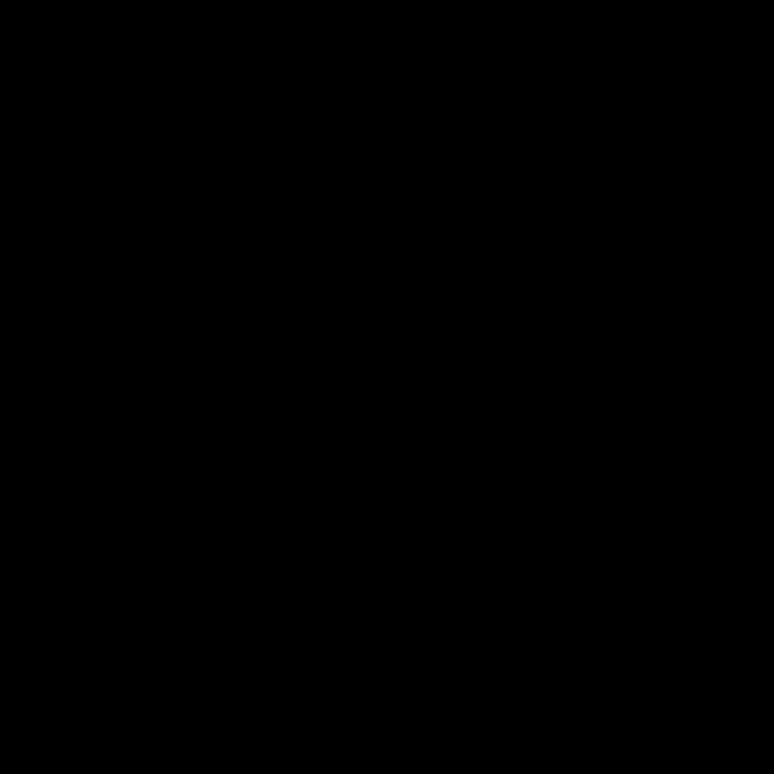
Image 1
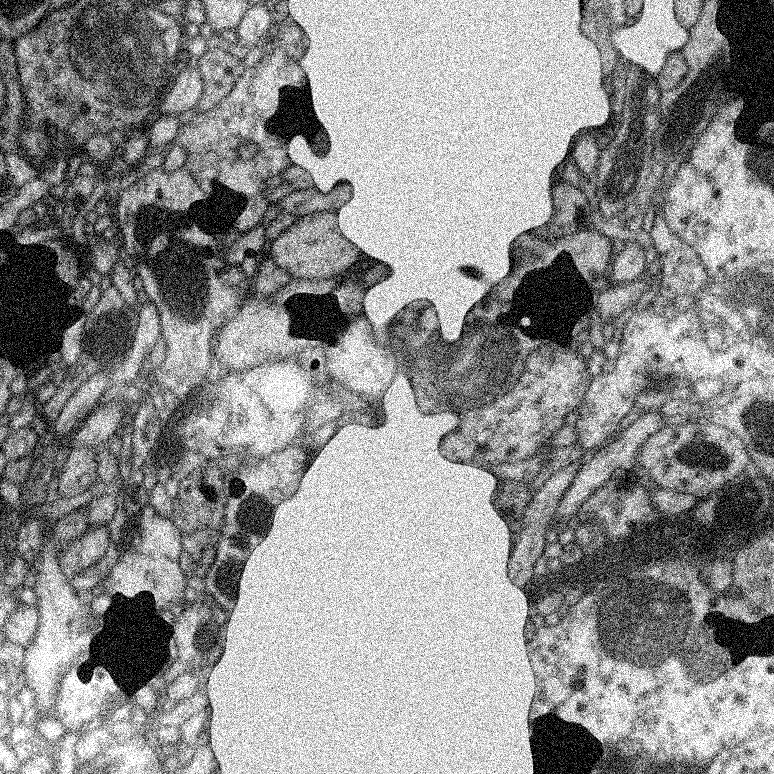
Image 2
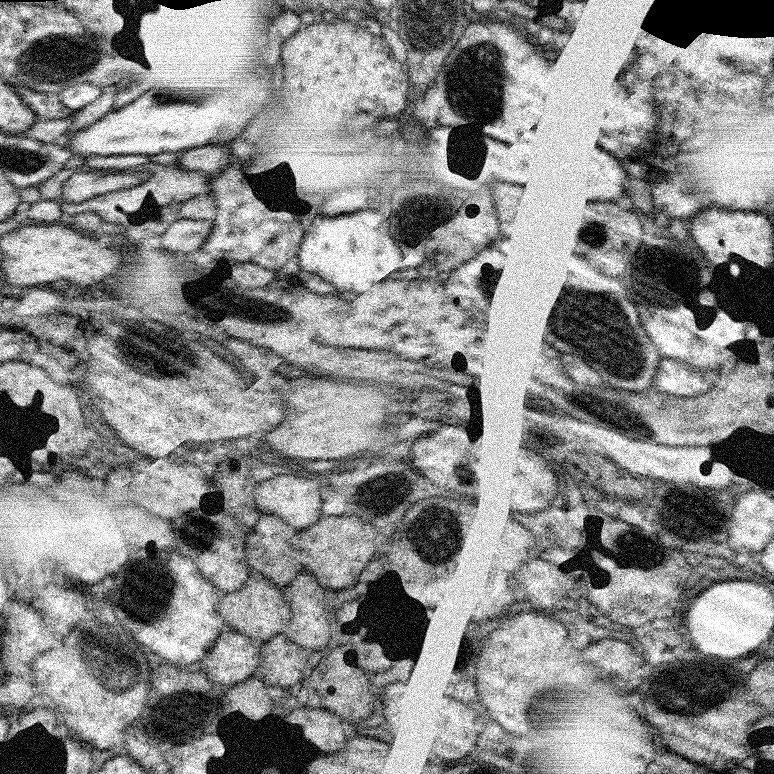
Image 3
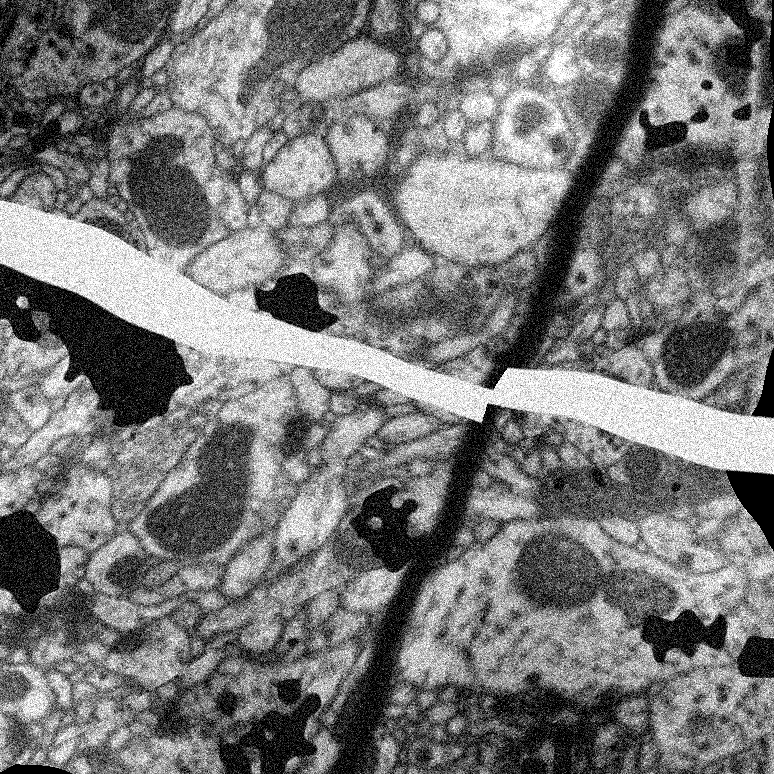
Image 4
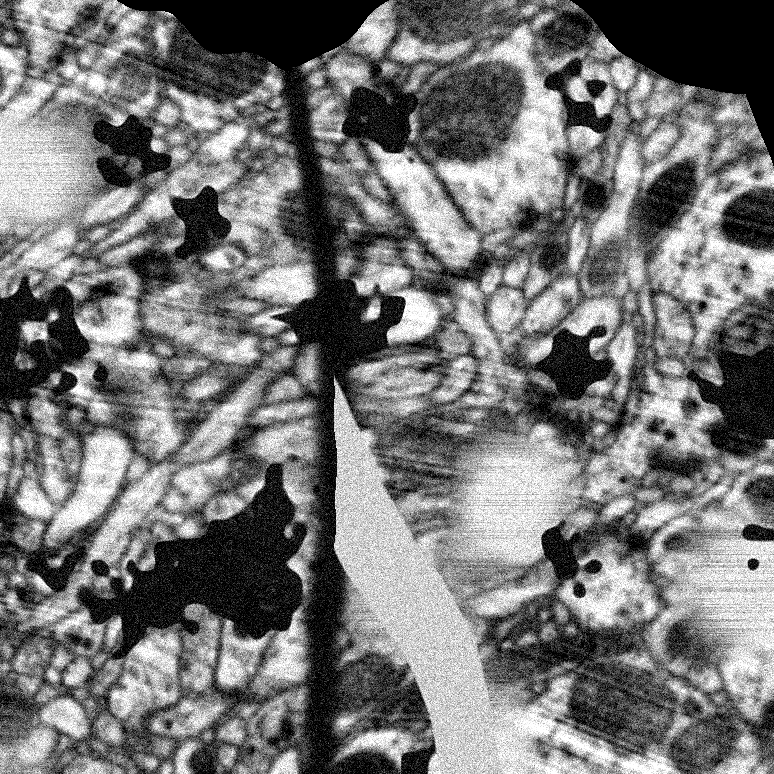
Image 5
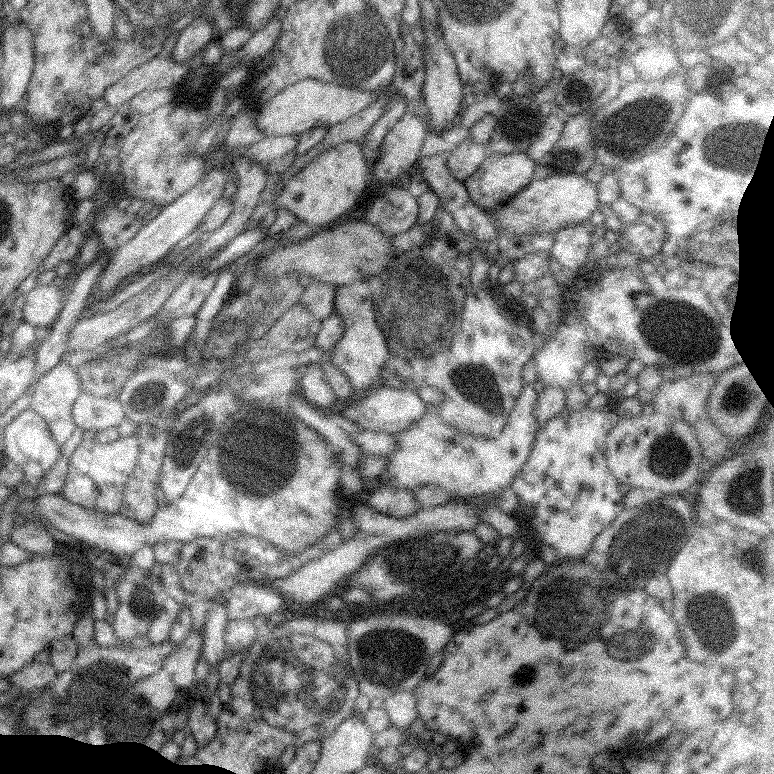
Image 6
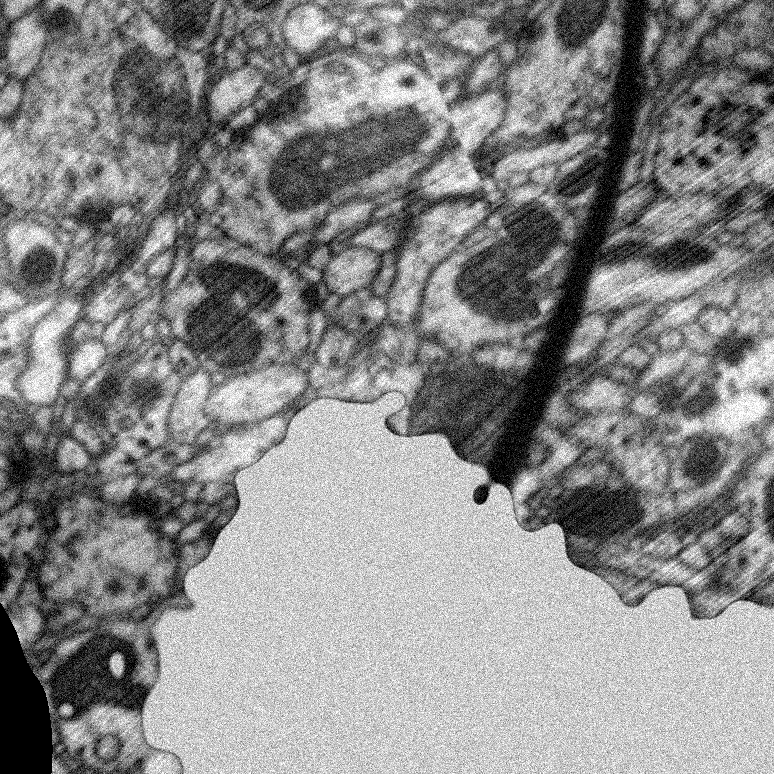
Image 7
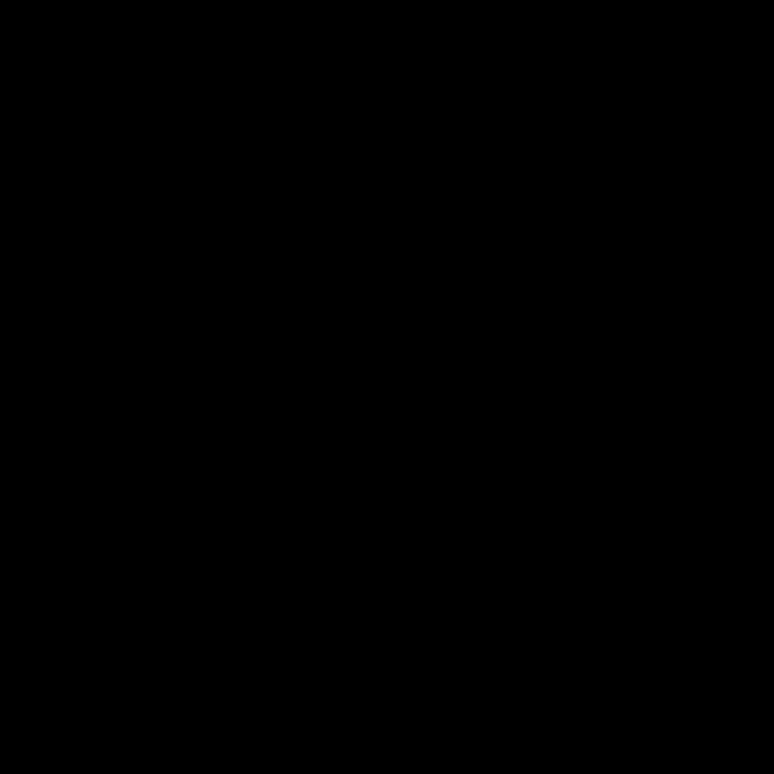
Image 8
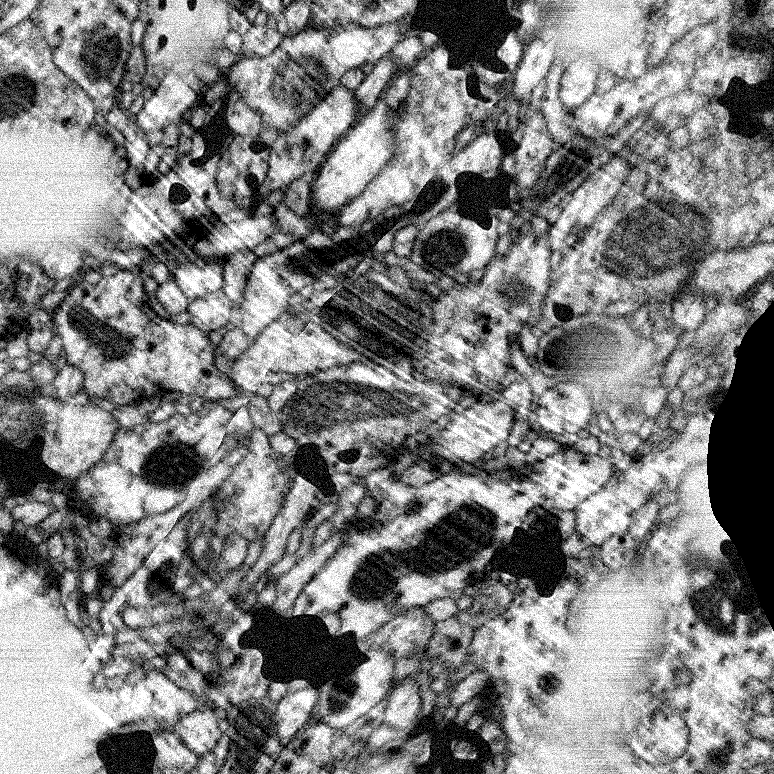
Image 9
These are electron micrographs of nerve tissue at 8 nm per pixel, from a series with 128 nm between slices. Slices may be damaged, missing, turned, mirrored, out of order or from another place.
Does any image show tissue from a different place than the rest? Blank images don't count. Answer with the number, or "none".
3

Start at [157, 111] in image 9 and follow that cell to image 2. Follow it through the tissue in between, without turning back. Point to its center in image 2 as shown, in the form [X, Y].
[188, 87]

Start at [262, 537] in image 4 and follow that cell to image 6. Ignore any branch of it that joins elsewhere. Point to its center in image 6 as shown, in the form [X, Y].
[213, 645]

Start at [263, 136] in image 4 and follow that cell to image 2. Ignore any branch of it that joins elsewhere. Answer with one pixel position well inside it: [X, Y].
[252, 242]

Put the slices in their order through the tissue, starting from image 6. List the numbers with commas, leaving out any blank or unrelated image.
6, 5, 2, 4, 7, 9

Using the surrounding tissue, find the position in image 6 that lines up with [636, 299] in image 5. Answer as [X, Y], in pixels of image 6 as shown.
[613, 196]

